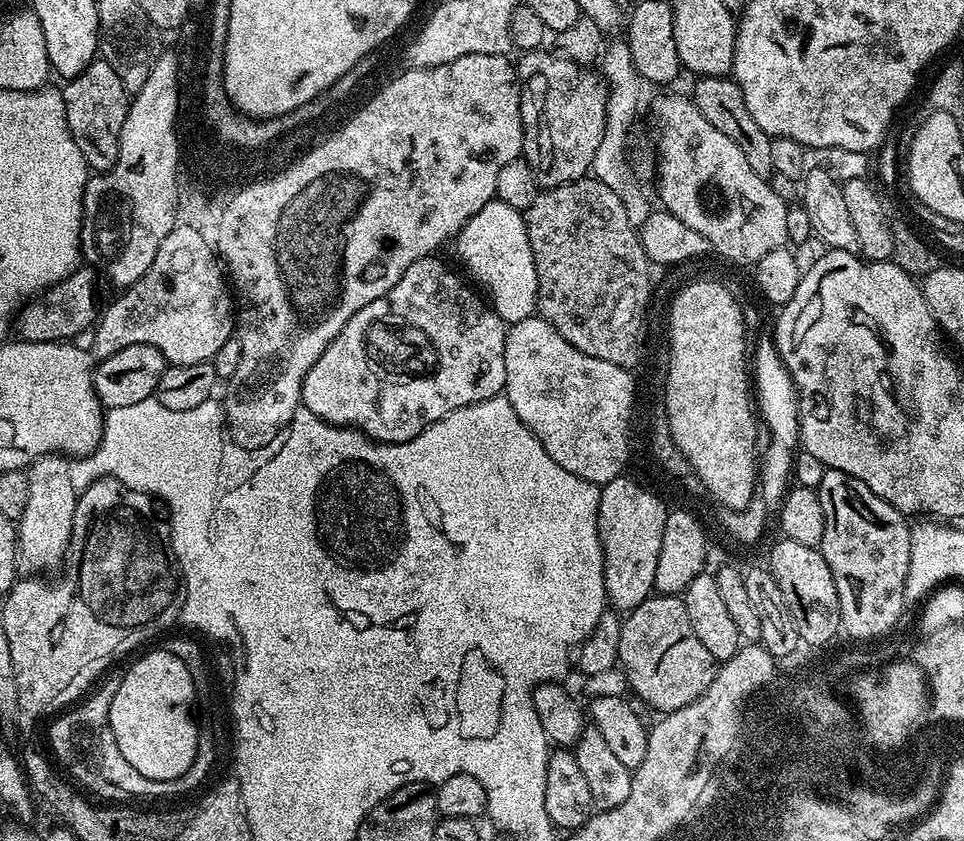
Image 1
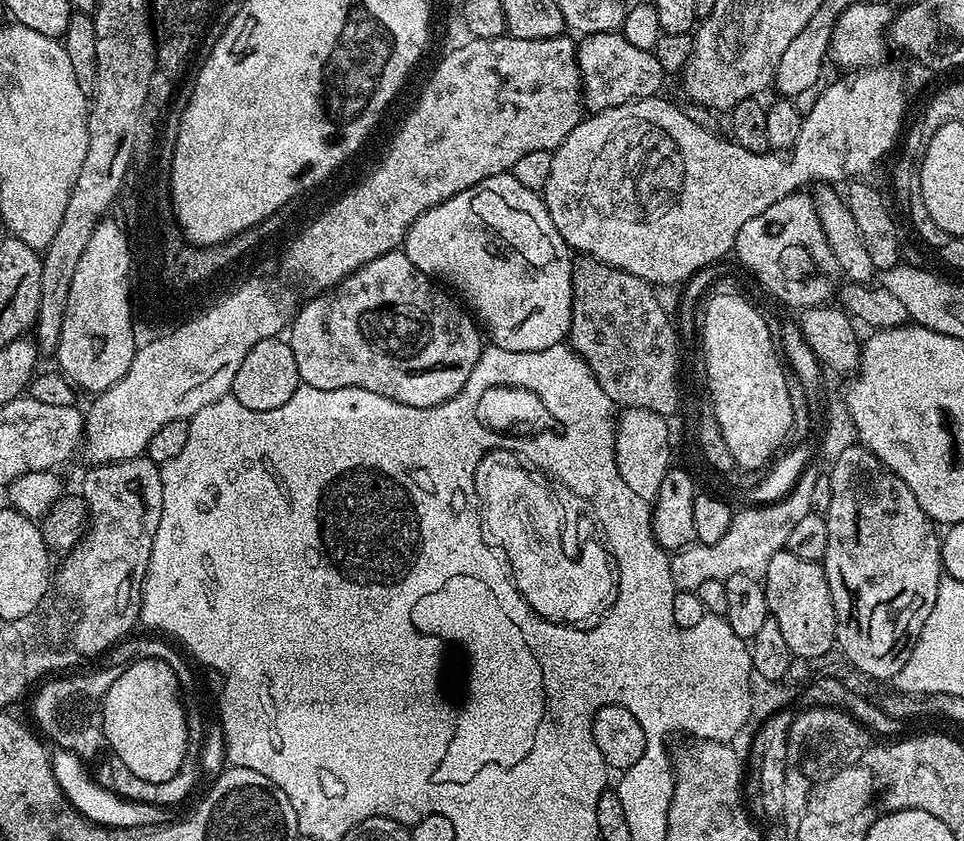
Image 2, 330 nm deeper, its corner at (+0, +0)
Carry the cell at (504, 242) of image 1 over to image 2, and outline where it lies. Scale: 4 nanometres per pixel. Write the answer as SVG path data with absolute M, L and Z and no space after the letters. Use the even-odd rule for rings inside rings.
M508 172L486 178L423 212L409 226L402 251L418 270L445 285L453 284L464 295L463 303L474 313L483 331L492 335L495 347L511 352L537 352L565 343L572 321L574 256L562 234L558 234L558 226L554 226L543 199L526 190Z

